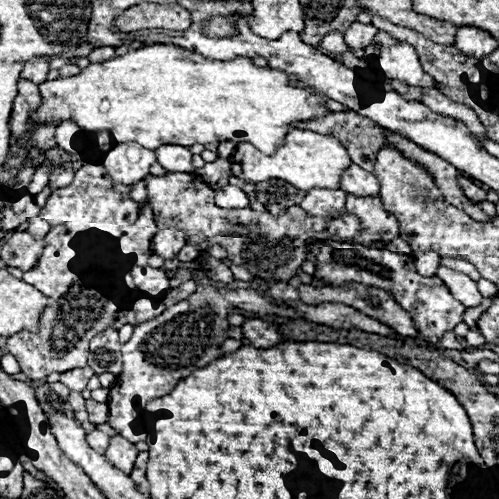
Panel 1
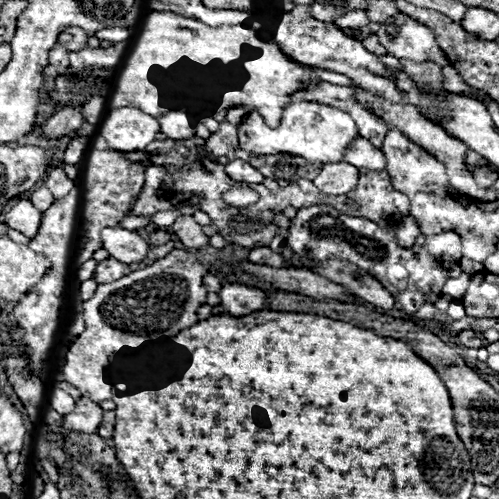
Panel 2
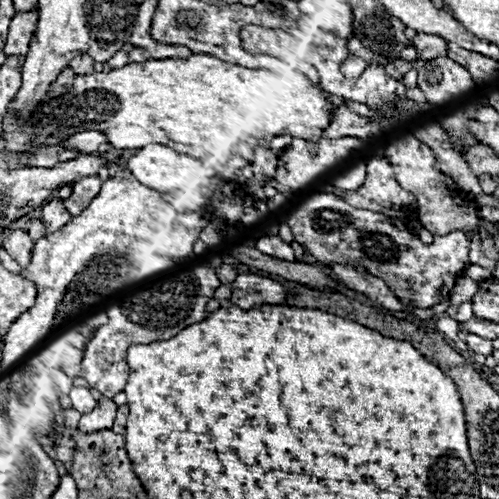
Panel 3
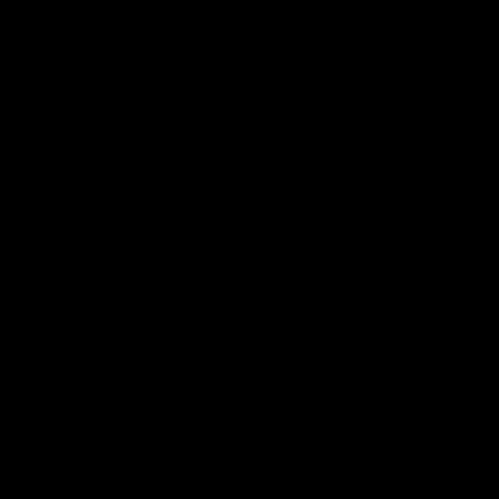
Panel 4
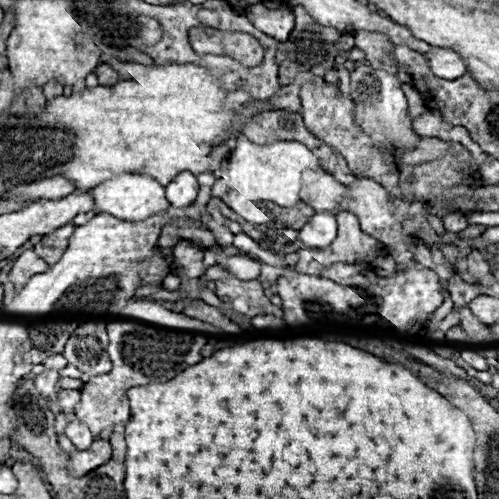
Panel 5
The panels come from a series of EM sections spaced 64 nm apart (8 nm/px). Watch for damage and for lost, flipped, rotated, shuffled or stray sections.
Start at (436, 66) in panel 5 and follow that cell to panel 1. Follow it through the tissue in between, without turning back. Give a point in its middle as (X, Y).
(471, 41)

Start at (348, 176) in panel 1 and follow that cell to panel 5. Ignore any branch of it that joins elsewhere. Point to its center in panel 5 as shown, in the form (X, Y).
(320, 189)

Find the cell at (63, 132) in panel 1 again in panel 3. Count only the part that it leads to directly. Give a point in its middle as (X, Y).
(92, 142)

